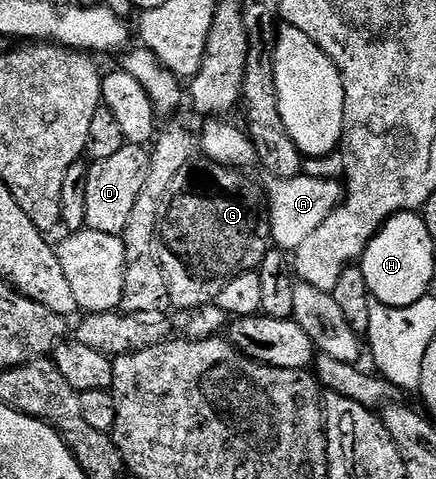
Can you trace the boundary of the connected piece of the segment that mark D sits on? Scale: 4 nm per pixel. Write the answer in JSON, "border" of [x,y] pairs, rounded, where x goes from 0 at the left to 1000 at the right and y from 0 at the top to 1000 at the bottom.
{"border":[[[287,299],[280,315],[252,324],[252,332],[213,336],[204,342],[193,459],[200,476],[264,495],[282,489],[289,466],[307,441],[307,424],[317,424],[317,407],[326,407],[326,390],[335,390],[335,365],[344,365],[346,330],[349,322],[333,305]]]}

